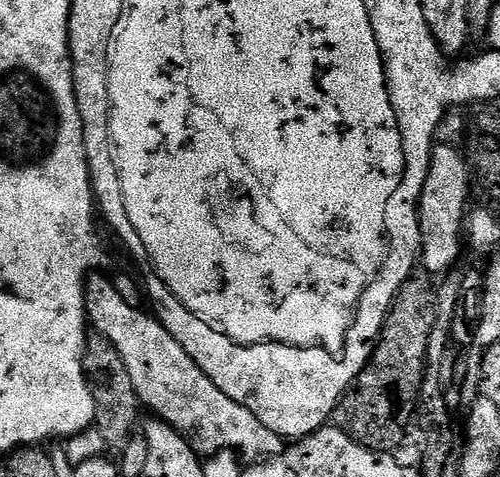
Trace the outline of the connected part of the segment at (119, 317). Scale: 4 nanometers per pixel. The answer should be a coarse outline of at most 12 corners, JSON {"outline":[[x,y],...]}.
{"outline":[[86,277],[86,317],[141,406],[200,457],[281,455],[284,441],[216,389],[114,279]]}

